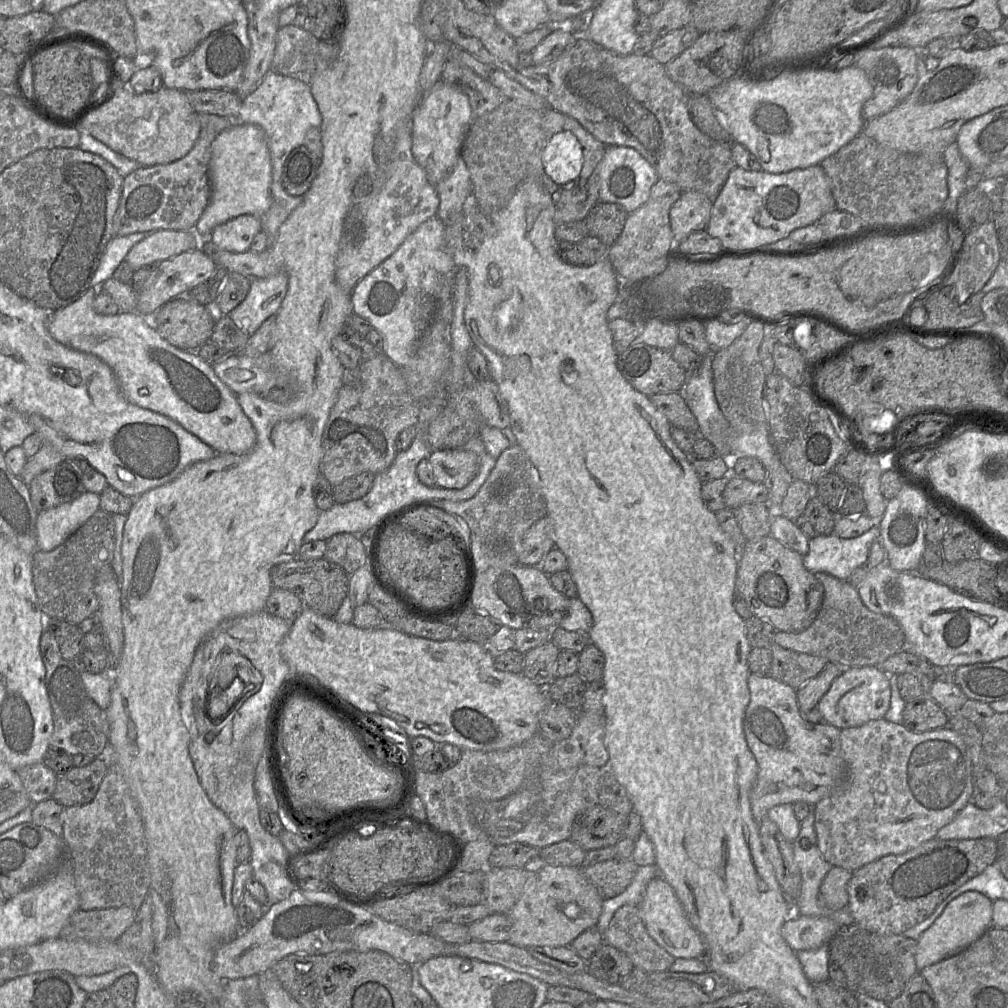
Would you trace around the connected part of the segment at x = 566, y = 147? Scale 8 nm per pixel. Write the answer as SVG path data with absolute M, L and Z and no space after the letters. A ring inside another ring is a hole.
M570 131L554 134L541 156L545 173L557 185L565 185L578 178L583 166L583 150Z

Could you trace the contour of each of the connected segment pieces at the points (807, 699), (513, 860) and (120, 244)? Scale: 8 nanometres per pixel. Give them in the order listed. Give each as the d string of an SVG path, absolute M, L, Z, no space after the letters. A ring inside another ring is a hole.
M829 662L818 676L806 682L797 692L801 714L815 708L831 687L832 682L843 672L839 664Z
M522 843L497 845L488 859L488 868L524 868L533 857L540 854L540 849Z
M152 230L148 232L136 232L127 236L114 236L100 260L91 281L91 288L100 288L106 280L113 277L113 273L120 263L125 260L131 248L154 233L155 231Z

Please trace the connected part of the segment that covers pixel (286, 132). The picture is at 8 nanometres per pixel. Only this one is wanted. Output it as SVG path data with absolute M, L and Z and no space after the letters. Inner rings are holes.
M268 71L257 88L243 99L240 111L230 116L232 124L253 124L260 127L267 138L272 165L272 182L280 182L283 167L290 152L299 147L310 128L320 129L322 117L308 83L302 79Z

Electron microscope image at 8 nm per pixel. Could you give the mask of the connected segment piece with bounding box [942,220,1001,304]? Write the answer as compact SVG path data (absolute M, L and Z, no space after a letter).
M989 220L968 233L942 289L951 286L954 289L954 300L962 304L973 294L982 291L1000 260L997 230L993 221Z

